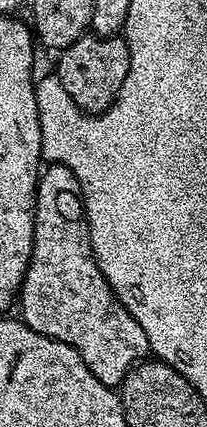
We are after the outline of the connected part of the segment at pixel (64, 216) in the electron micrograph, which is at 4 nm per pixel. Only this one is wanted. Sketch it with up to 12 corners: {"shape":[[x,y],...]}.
{"shape":[[36,181],[19,315],[115,389],[146,330],[92,253],[80,183]]}

